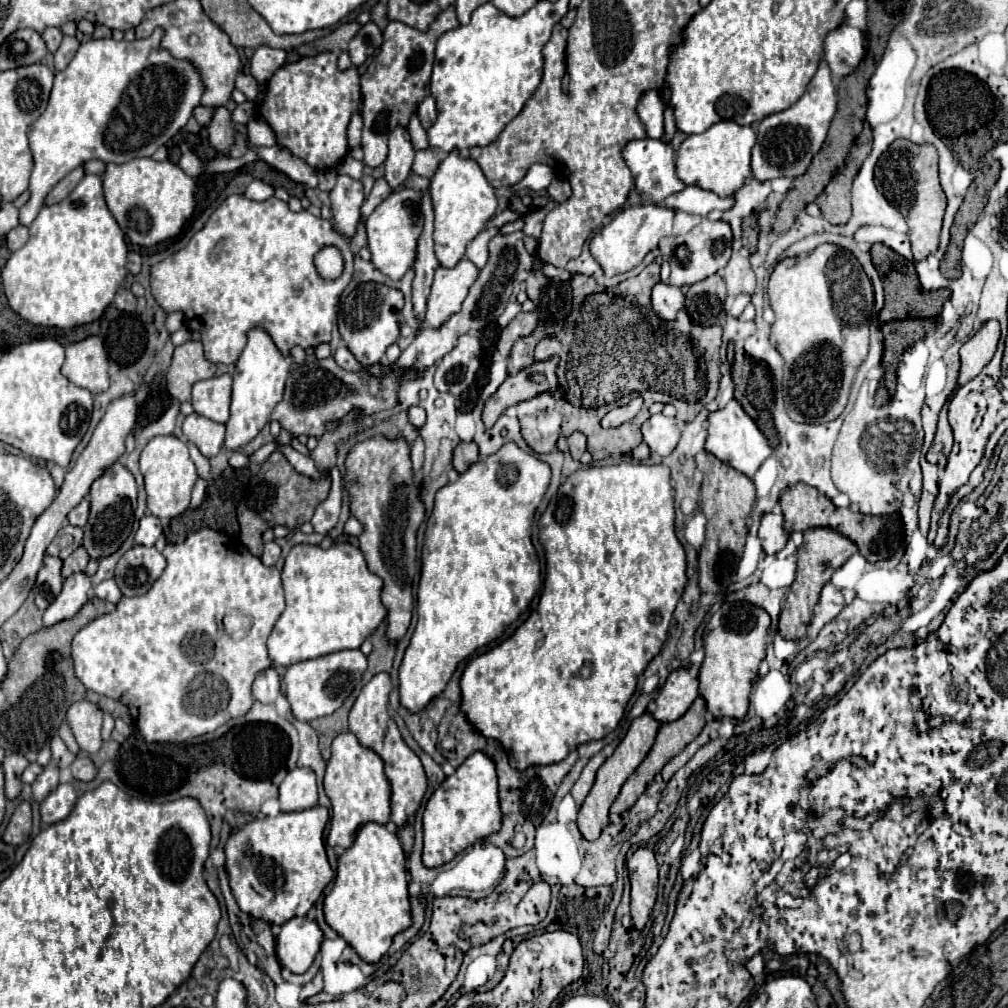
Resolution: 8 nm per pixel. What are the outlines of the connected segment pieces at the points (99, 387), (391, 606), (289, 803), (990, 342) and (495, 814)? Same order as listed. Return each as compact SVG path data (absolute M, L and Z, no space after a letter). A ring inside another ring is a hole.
M98 336L86 337L84 341L66 347L62 375L96 395L110 387L109 360L103 340Z
M374 435L352 445L344 467L350 513L362 523L362 535L358 537L360 551L368 569L384 581L382 603L388 609L388 637L402 639L414 611L412 581L416 575L416 533L426 513L412 471L410 445L404 437L388 439L384 435Z
M298 767L286 775L280 785L282 811L304 811L318 805L316 775L308 767Z
M992 319L984 323L982 329L960 347L962 367L960 367L958 385L964 385L970 379L974 379L990 363L990 359L996 353L998 339L1000 339L1000 323Z
M476 751L456 769L454 775L444 779L444 783L434 791L434 795L426 803L422 861L426 867L442 867L466 847L500 831L500 827L502 811L498 803L498 781L494 761L486 753Z

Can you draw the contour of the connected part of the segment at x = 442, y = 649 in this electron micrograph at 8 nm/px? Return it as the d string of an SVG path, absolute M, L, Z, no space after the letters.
M506 443L498 453L490 455L486 461L478 461L474 463L466 473L462 473L458 477L458 481L444 485L438 493L436 493L436 501L434 501L434 511L430 515L430 519L426 521L426 535L424 535L424 547L421 550L421 576L420 587L418 587L418 601L416 601L416 613L418 613L418 621L410 639L410 645L404 653L404 659L400 663L400 705L406 707L412 713L422 711L422 707L426 707L426 703L430 703L430 699L438 697L444 689L446 683L450 681L450 677L454 675L454 671L458 669L458 665L462 661L466 661L470 655L474 655L478 649L486 647L488 643L496 641L498 637L502 637L502 633L528 609L528 605L532 603L532 599L536 597L542 581L540 581L540 563L532 545L532 521L534 521L534 513L536 507L540 505L546 489L550 483L550 467L546 463L542 463L534 453L526 453L520 447L516 447L514 443Z

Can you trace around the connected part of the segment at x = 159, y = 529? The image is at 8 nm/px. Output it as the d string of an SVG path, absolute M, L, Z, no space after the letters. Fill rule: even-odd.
M144 515L144 517L140 519L140 529L138 529L134 541L140 543L140 545L146 545L146 543L154 545L154 543L162 537L162 533L164 533L162 519L158 519L158 517L154 517L154 515Z

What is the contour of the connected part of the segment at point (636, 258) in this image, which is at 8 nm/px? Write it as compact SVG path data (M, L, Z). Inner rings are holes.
M638 205L638 207L624 207L620 213L614 215L614 219L600 229L590 241L590 253L594 255L596 263L602 267L606 277L614 277L620 273L626 273L642 263L646 253L658 247L658 241L662 237L672 235L672 223L674 223L674 209L662 207L662 205Z

